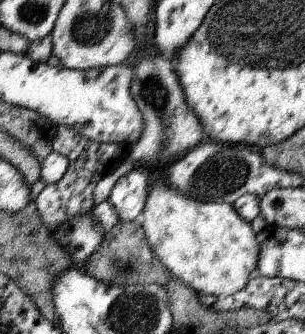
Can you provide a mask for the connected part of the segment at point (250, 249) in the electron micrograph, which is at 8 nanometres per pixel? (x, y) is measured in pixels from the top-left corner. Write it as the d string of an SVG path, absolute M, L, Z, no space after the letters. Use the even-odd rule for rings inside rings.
M155 171L153 182L144 210L142 211L142 229L147 243L160 262L176 279L180 279L186 286L195 289L199 295L215 295L218 299L234 295L236 291L244 289L250 281L250 273L258 268L260 245L256 234L248 223L238 215L233 205L223 202L206 202L182 195L178 189L166 185L163 173Z

